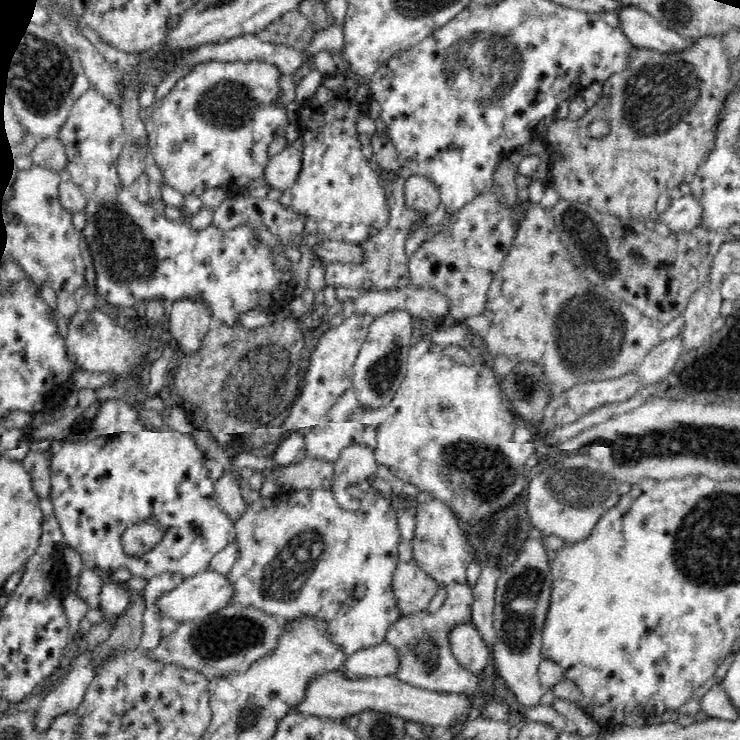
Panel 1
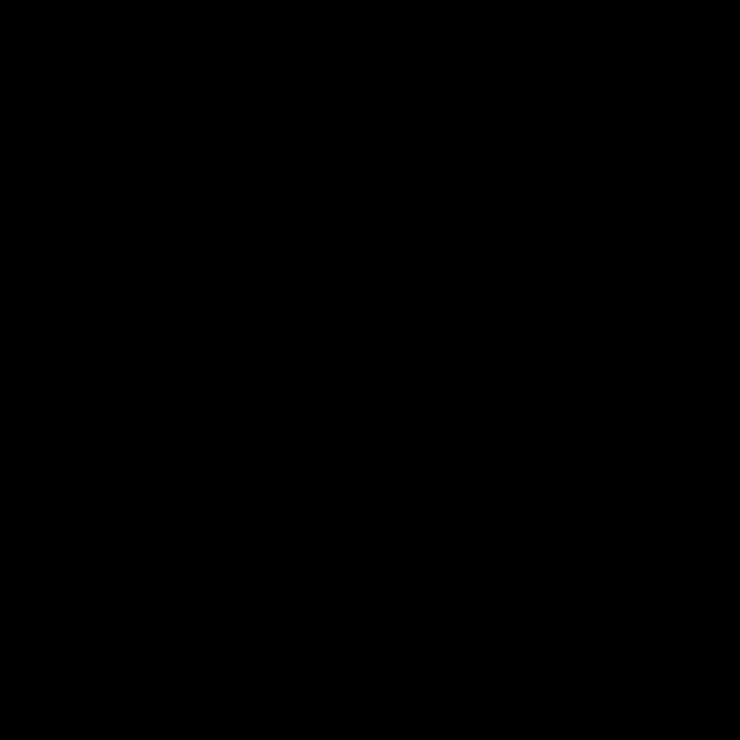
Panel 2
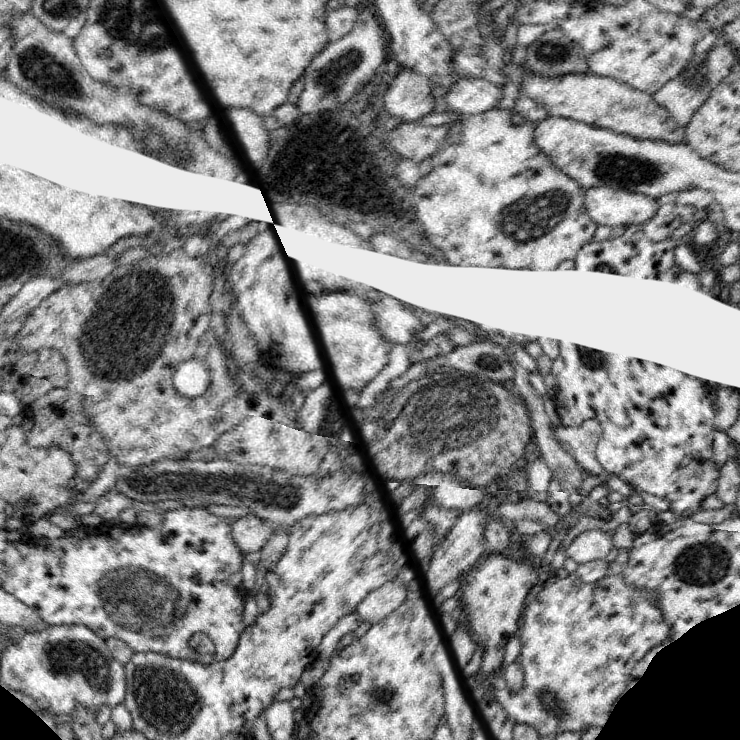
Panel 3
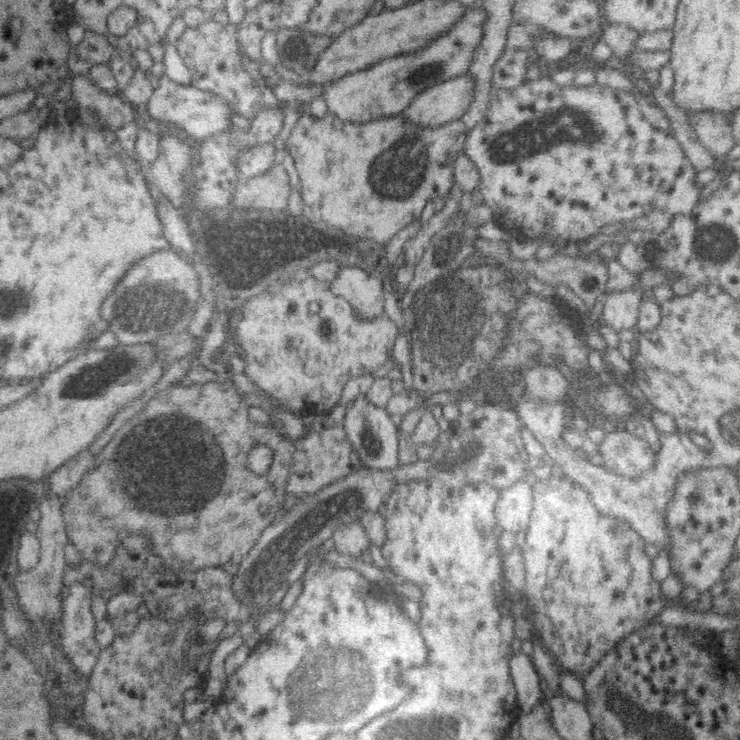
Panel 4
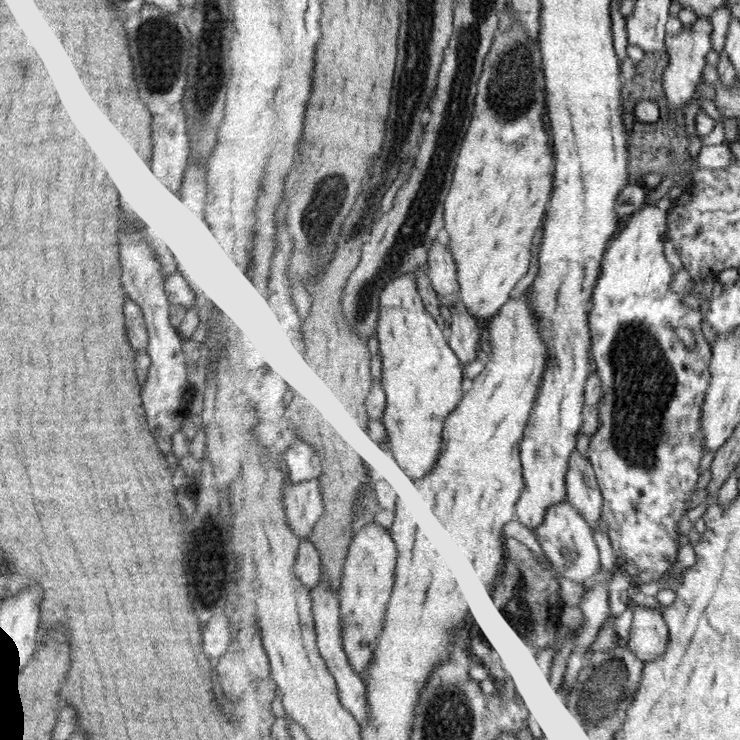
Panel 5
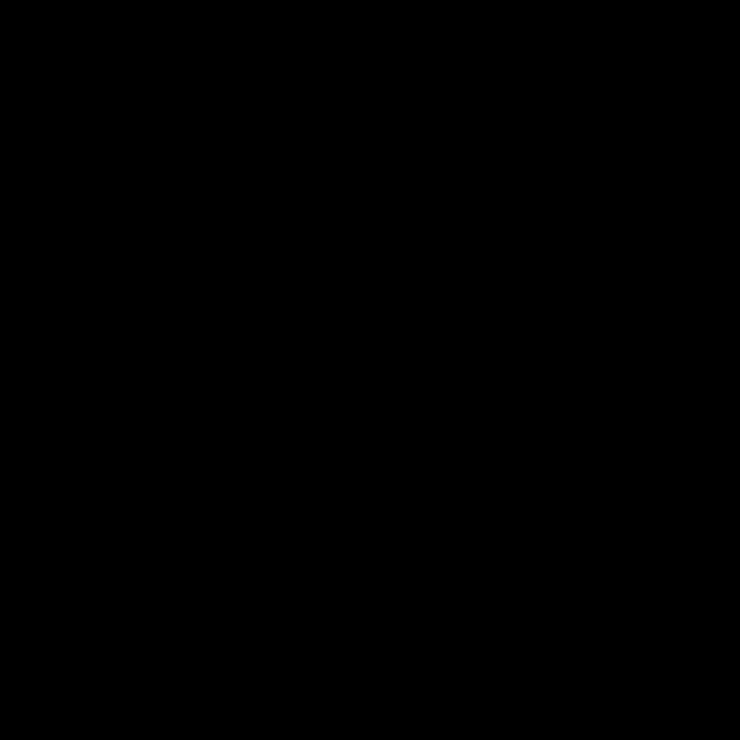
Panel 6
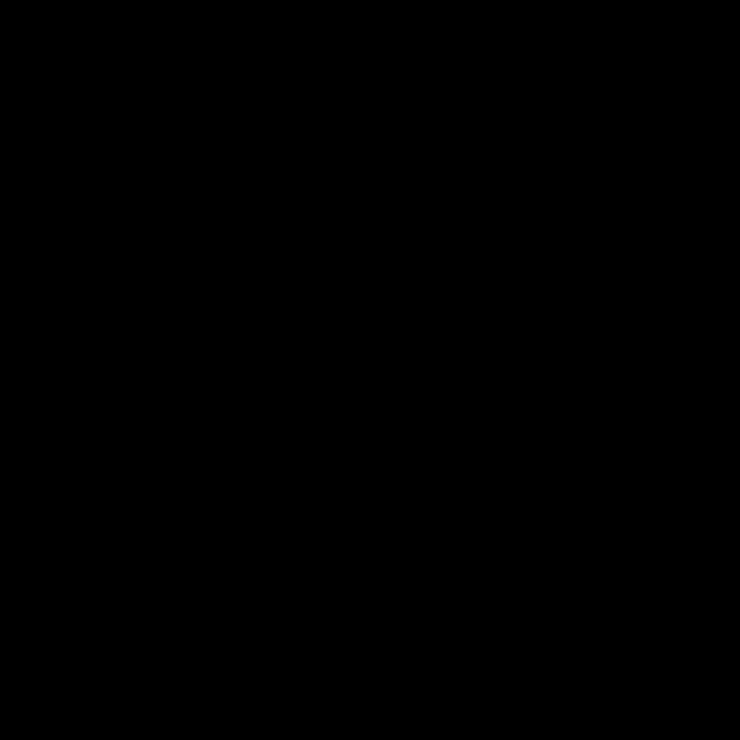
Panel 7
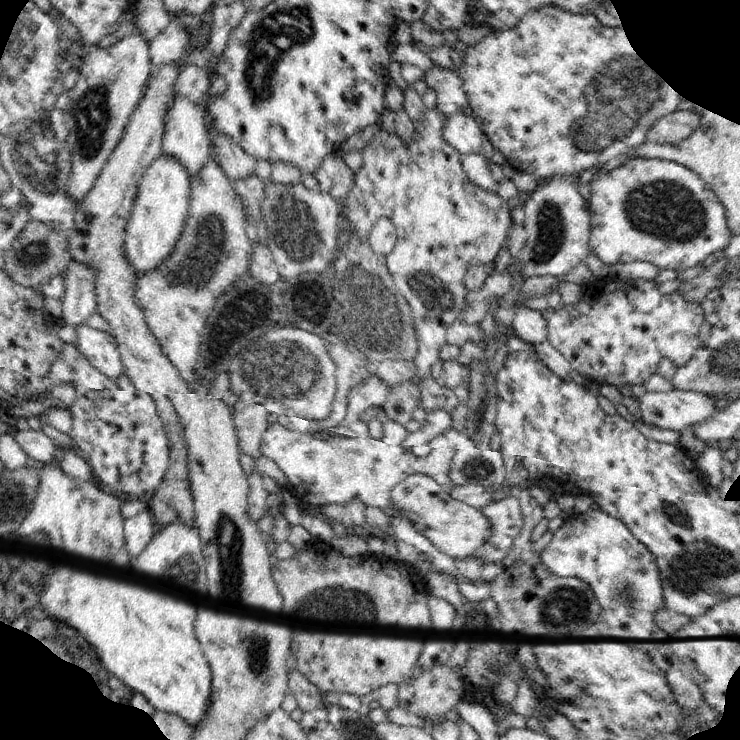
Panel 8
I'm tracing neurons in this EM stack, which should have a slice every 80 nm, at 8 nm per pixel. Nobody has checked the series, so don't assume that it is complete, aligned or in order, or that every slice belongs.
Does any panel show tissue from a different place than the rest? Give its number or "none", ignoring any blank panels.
5

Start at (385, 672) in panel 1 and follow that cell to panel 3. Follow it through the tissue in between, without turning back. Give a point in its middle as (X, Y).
(472, 96)

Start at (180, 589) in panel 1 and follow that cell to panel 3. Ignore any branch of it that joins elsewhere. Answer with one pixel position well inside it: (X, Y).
(613, 207)

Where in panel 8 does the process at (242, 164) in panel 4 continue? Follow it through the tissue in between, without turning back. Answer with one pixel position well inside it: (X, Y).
(96, 346)

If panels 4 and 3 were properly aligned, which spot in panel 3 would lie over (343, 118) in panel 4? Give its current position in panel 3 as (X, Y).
(529, 143)

